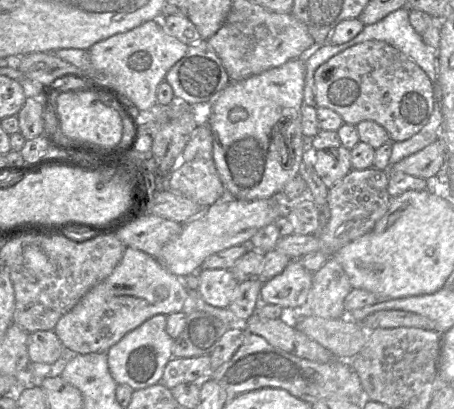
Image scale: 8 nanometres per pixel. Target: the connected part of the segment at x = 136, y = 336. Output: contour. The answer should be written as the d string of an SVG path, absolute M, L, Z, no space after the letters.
M155 315L109 348L107 351L108 367L117 384L139 390L160 383L165 366L173 357L174 339L167 333L166 324L166 315Z

